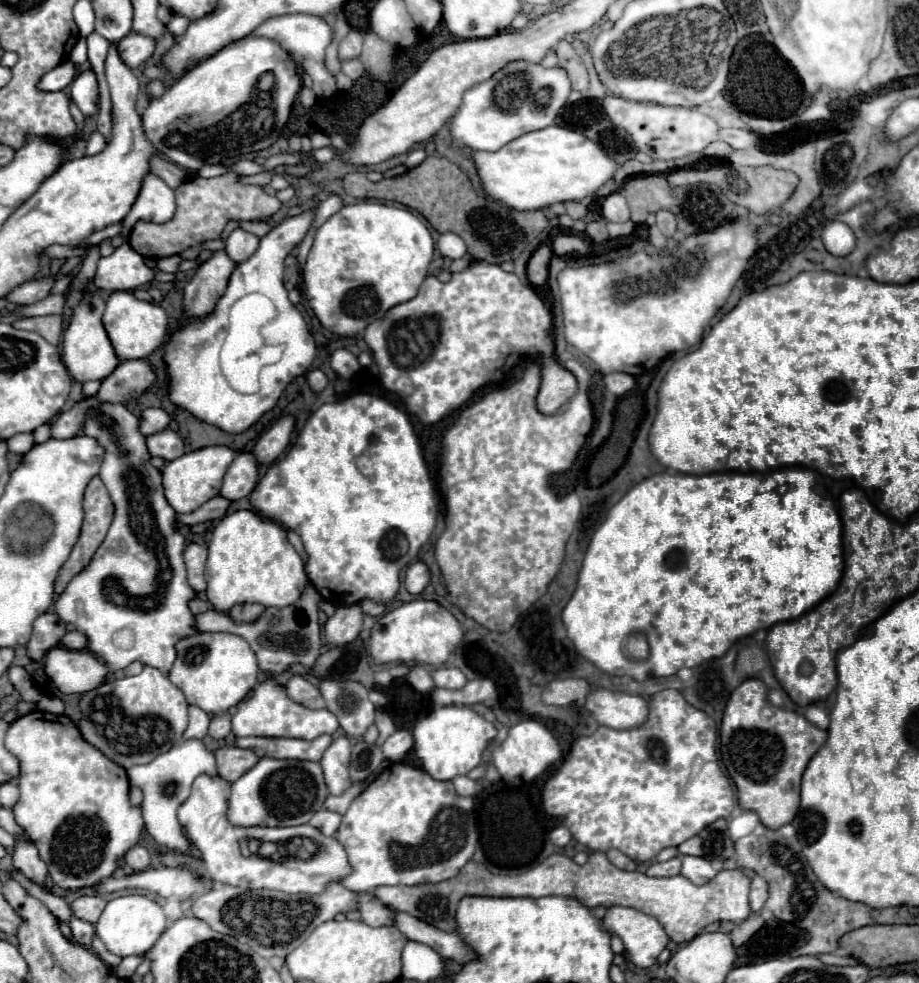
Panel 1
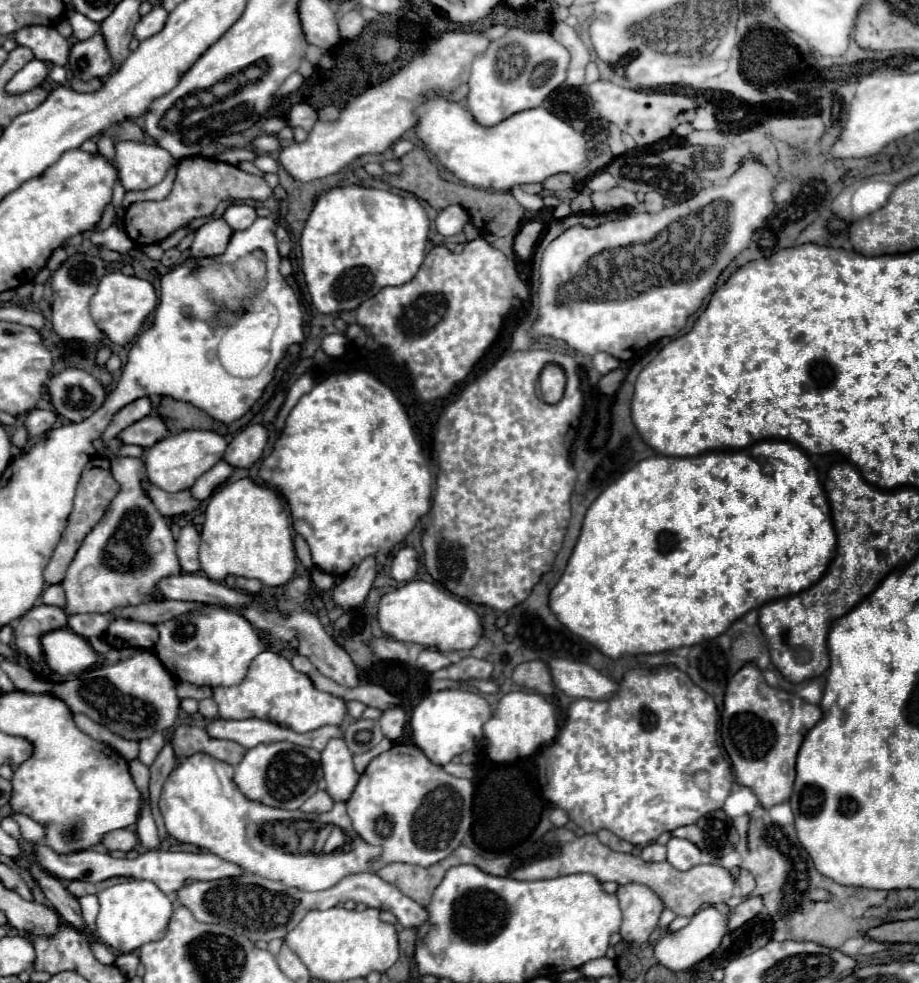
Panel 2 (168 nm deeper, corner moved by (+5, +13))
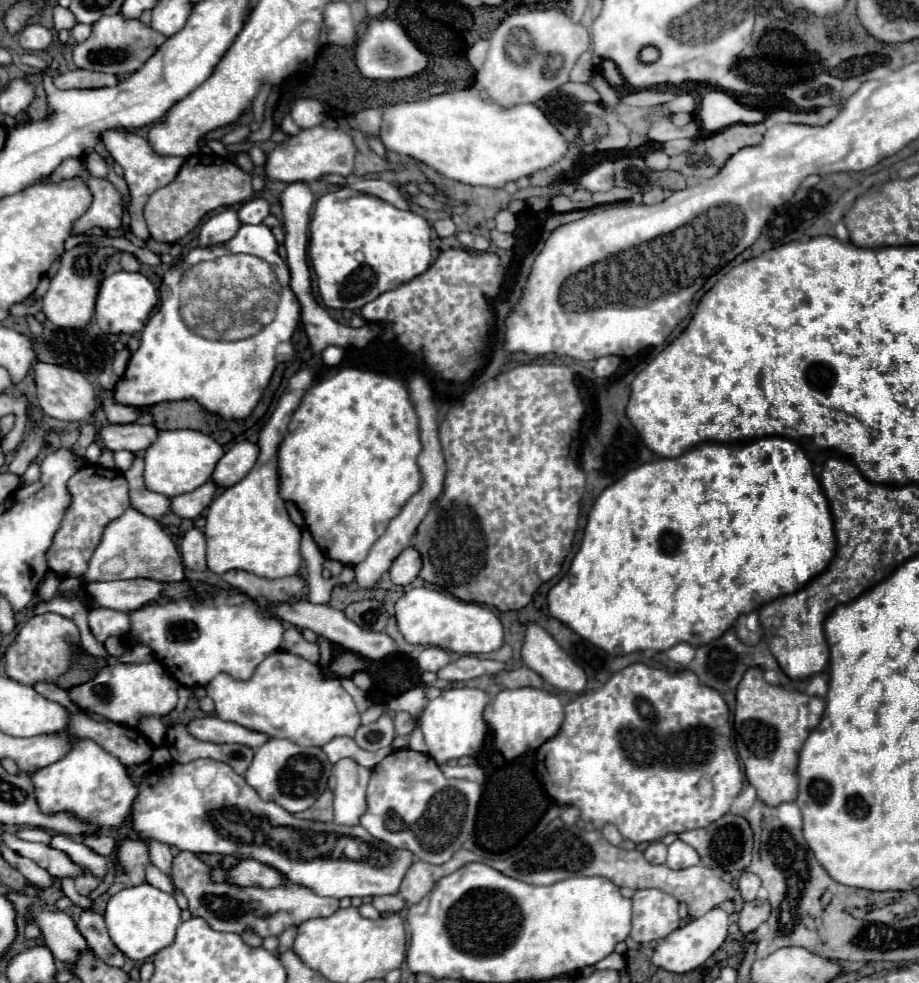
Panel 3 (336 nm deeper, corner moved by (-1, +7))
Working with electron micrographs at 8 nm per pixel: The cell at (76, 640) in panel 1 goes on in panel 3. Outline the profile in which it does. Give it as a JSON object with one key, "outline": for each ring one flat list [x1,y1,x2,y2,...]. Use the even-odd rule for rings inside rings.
{"outline":[[95,607,89,611,89,627,97,641,105,641,113,635,127,635,131,629,133,611,111,611]]}

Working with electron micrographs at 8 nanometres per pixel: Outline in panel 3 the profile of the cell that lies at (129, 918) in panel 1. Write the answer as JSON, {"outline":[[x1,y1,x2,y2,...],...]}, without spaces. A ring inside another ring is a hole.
{"outline":[[141,883,137,887,123,889,109,899,105,923,111,941,125,957,145,961,175,941,175,931,181,923,181,909,171,893,163,893,149,883]]}

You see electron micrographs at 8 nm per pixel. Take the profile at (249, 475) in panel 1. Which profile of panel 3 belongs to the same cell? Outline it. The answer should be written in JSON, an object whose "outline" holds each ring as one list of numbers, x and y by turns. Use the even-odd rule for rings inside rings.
{"outline":[[207,481,205,485,197,487,191,493,183,493,183,495,173,497,171,511,183,519,195,519,209,507,209,503,215,497,215,491,217,491,217,485,213,481]]}

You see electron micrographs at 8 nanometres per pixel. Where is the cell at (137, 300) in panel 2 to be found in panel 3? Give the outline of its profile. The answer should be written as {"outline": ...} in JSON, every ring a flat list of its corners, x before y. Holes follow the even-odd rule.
{"outline":[[117,271,101,281,101,289,99,289,97,305,95,305,97,325,101,327,103,333,113,333,113,335,139,333,139,331,143,331,143,327,149,319,149,313,155,309,157,299,159,299,157,289,145,275]]}

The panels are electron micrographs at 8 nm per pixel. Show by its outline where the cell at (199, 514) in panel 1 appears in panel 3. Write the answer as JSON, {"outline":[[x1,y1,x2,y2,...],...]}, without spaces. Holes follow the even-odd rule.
{"outline":[[137,457,129,471,125,471,125,479,131,485,131,507,141,511,147,517,163,519,171,511,171,499,159,493,153,493,145,487,143,481,143,459]]}

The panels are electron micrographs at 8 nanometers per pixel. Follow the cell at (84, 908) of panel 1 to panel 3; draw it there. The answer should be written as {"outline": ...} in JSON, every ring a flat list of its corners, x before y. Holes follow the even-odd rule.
{"outline":[[81,875,79,879,75,879,75,887,81,895,89,895,93,889,97,889,99,879,95,875]]}

